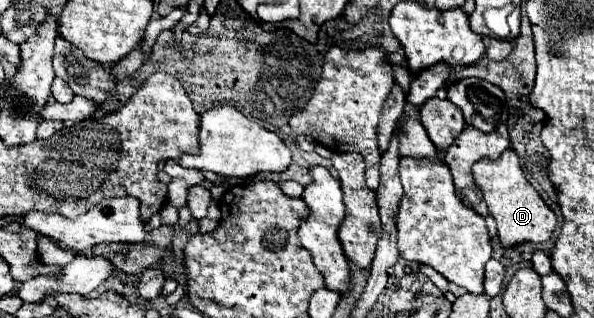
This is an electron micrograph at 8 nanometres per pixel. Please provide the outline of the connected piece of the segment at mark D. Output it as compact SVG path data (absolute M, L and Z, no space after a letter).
M506 148L502 156L494 162L482 158L482 162L474 164L472 174L474 174L474 182L484 192L484 200L488 204L490 214L496 218L498 236L504 246L514 246L522 242L546 242L552 236L558 222L556 214L548 208L542 196L526 180L516 150Z

